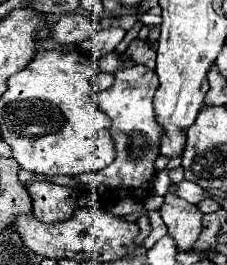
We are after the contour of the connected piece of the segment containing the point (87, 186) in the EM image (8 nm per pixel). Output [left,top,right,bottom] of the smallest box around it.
[77,65,161,207]

